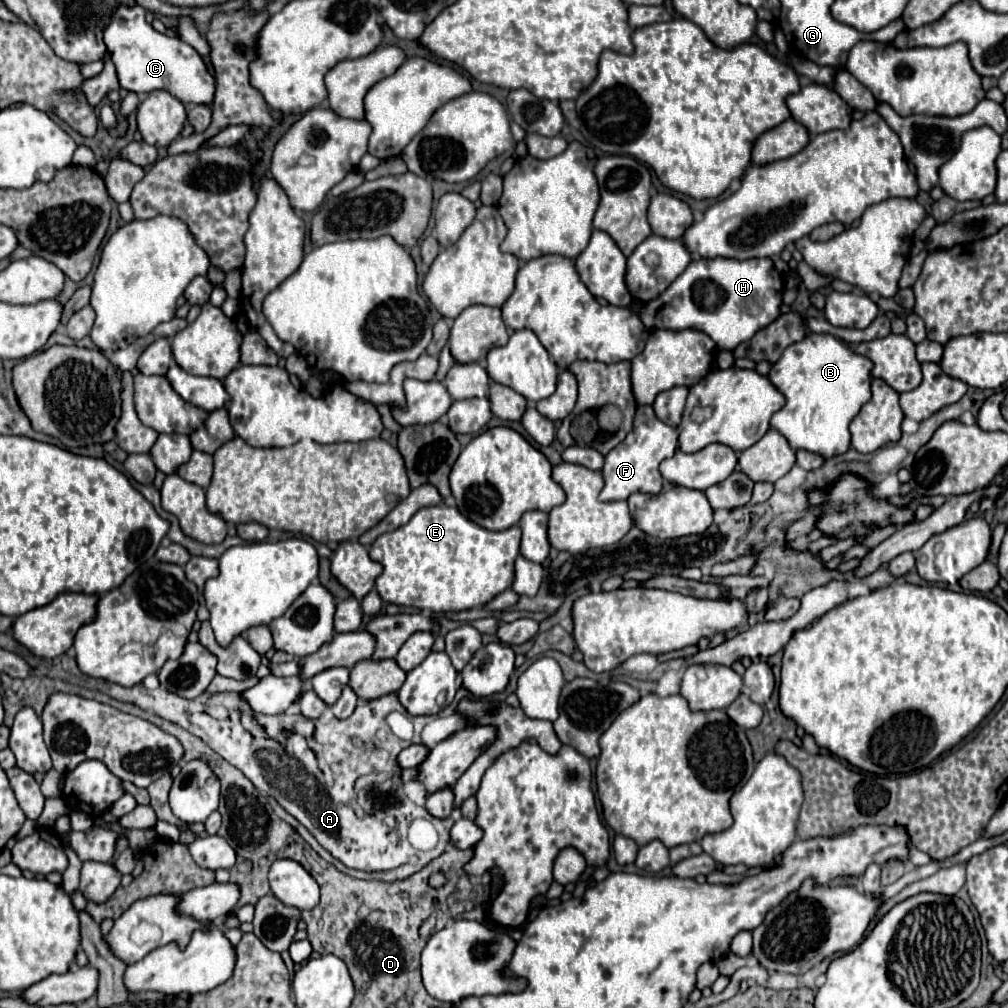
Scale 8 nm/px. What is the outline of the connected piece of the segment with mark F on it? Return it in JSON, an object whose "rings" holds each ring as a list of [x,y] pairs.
{"rings":[[[637,406],[633,430],[627,434],[627,438],[617,444],[607,456],[605,464],[601,468],[605,486],[599,494],[603,502],[609,500],[627,500],[635,492],[645,494],[659,494],[663,486],[663,478],[659,474],[659,464],[665,458],[671,458],[677,450],[677,430],[665,422],[661,422],[651,406]]]}

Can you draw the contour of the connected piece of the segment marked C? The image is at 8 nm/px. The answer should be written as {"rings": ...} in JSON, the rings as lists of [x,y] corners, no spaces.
{"rings":[[[119,4],[119,10],[113,14],[111,24],[105,28],[103,40],[109,50],[109,58],[117,66],[117,78],[121,88],[137,94],[149,94],[151,90],[167,90],[175,98],[187,104],[213,104],[215,78],[207,70],[205,62],[193,46],[181,38],[169,38],[159,34],[145,22],[145,10],[141,6],[125,8]]]}

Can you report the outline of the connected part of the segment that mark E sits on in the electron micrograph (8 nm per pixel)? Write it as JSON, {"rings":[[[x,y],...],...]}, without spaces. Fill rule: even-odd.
{"rings":[[[445,504],[421,508],[405,526],[393,532],[381,534],[369,548],[369,556],[383,566],[381,576],[375,580],[375,588],[383,602],[397,606],[415,606],[419,610],[431,612],[459,612],[467,608],[485,606],[499,592],[511,588],[513,584],[513,562],[519,556],[521,528],[511,526],[501,532],[485,530],[473,520],[465,518],[457,508]]]}

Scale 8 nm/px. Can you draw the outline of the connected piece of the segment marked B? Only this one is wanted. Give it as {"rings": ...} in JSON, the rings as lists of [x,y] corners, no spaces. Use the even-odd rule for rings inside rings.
{"rings":[[[809,332],[801,342],[787,346],[779,366],[773,364],[769,372],[769,380],[787,398],[785,406],[771,418],[773,428],[787,438],[793,450],[805,448],[825,458],[843,454],[849,450],[849,422],[871,398],[871,370],[873,362],[857,354],[845,340]]]}

